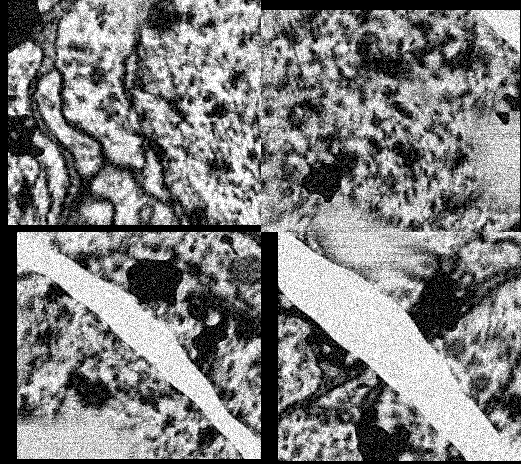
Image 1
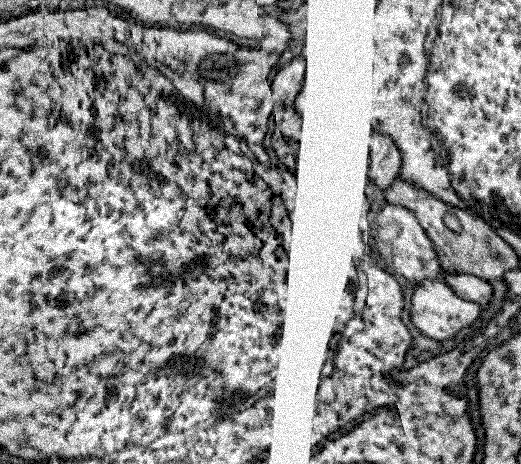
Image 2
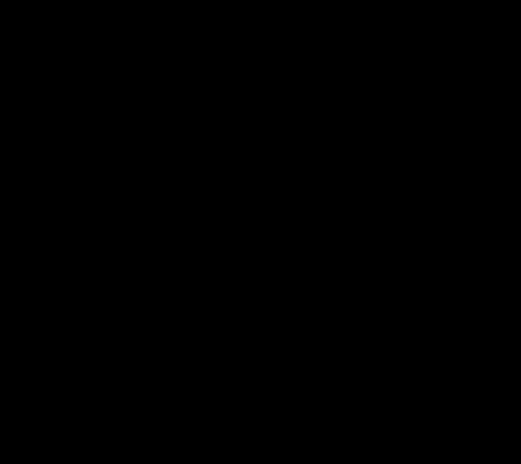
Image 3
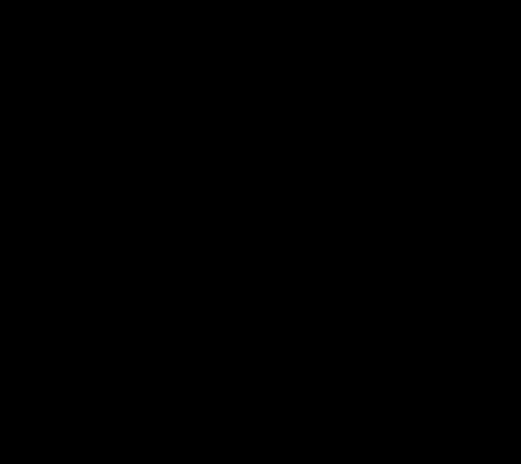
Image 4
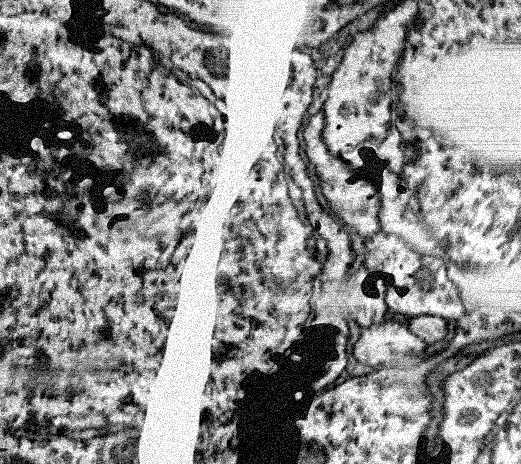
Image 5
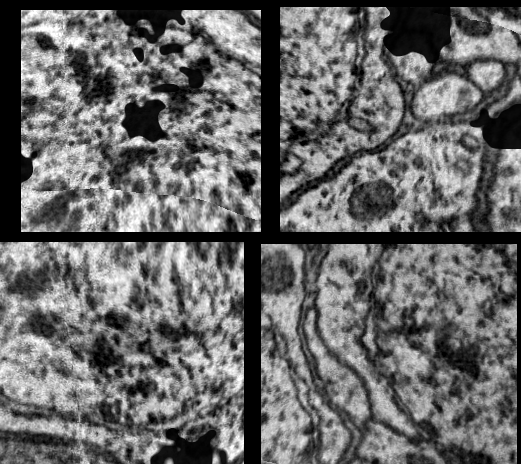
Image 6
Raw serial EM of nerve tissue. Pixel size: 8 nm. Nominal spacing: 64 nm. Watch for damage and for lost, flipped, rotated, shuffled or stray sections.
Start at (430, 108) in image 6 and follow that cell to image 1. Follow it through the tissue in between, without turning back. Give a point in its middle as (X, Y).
(395, 294)

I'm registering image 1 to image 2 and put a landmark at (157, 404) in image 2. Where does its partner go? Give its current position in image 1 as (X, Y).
(387, 191)

